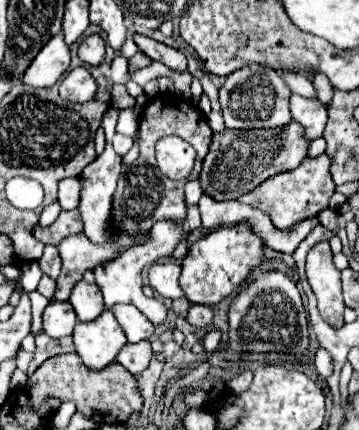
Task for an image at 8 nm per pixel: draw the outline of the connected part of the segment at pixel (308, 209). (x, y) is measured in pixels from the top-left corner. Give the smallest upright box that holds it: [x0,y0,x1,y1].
[238,154,334,230]

